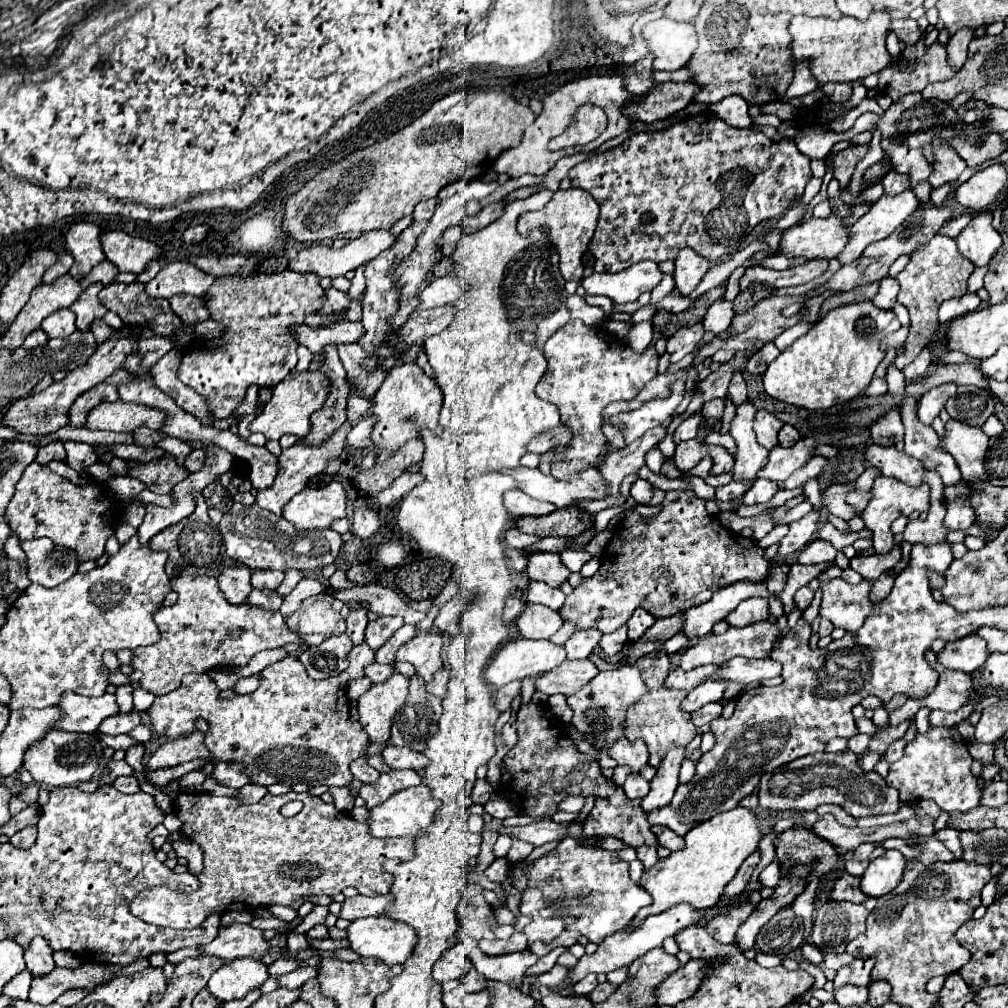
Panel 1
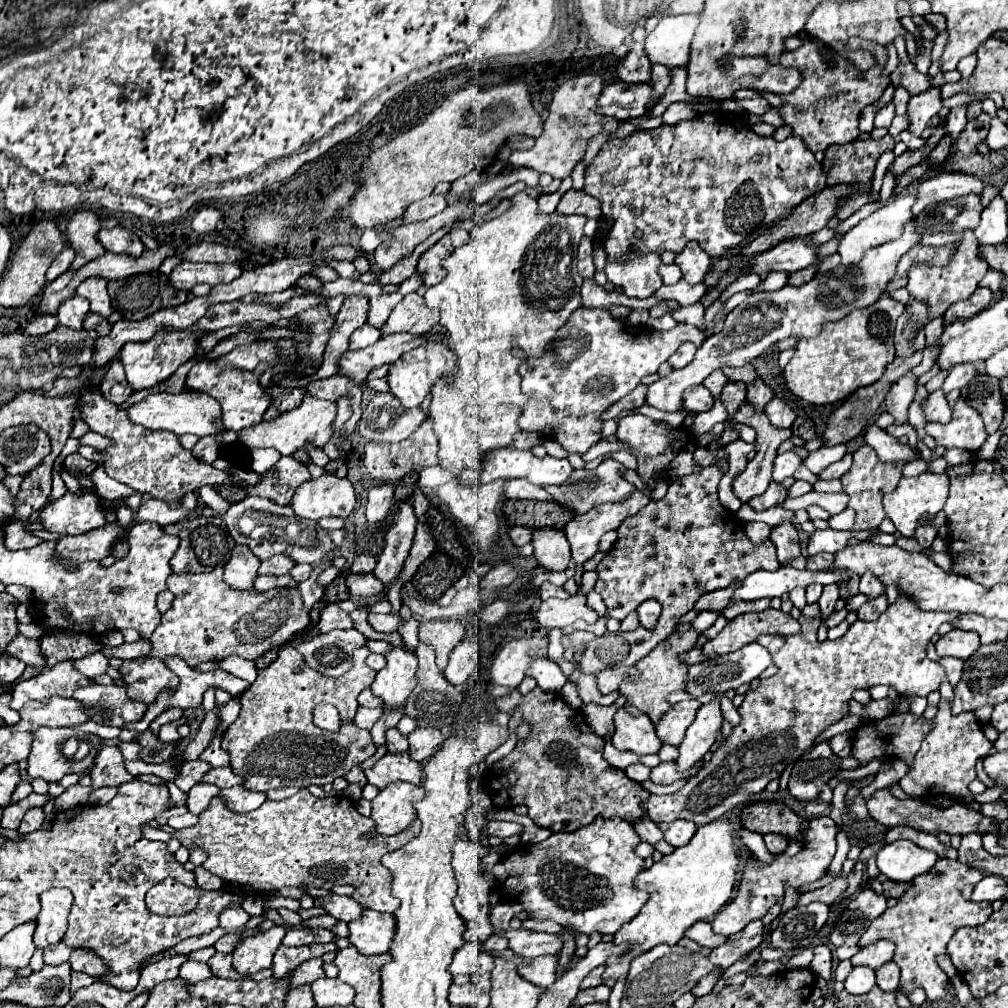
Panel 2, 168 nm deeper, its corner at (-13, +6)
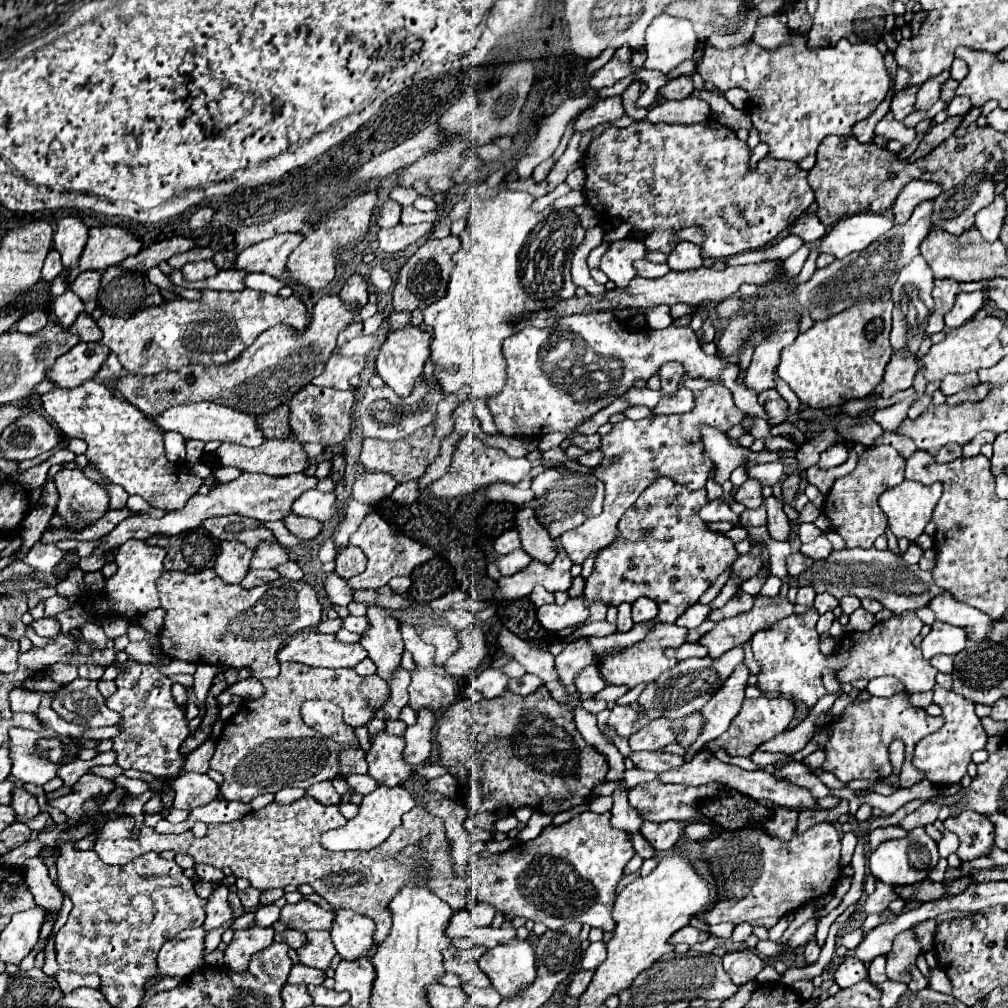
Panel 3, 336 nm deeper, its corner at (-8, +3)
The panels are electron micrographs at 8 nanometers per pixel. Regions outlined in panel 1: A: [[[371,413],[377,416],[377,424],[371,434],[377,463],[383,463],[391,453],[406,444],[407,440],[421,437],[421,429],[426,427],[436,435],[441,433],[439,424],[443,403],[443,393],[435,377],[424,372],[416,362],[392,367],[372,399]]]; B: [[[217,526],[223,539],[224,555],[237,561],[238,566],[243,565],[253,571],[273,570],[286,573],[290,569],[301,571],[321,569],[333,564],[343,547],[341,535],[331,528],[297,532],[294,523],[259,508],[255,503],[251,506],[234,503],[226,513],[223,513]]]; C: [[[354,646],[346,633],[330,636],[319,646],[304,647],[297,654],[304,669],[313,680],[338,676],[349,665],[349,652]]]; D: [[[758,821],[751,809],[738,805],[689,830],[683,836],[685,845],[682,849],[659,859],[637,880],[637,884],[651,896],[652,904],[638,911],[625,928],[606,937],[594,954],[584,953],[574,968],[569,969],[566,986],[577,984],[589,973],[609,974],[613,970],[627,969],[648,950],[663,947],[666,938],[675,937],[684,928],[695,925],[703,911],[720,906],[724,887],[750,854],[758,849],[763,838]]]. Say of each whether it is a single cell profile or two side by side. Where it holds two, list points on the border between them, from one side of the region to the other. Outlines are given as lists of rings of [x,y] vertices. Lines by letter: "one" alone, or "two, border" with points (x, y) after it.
A: one
B: one
C: one
D: two, border (701, 912), (688, 903), (678, 903), (650, 915), (637, 927), (623, 929)

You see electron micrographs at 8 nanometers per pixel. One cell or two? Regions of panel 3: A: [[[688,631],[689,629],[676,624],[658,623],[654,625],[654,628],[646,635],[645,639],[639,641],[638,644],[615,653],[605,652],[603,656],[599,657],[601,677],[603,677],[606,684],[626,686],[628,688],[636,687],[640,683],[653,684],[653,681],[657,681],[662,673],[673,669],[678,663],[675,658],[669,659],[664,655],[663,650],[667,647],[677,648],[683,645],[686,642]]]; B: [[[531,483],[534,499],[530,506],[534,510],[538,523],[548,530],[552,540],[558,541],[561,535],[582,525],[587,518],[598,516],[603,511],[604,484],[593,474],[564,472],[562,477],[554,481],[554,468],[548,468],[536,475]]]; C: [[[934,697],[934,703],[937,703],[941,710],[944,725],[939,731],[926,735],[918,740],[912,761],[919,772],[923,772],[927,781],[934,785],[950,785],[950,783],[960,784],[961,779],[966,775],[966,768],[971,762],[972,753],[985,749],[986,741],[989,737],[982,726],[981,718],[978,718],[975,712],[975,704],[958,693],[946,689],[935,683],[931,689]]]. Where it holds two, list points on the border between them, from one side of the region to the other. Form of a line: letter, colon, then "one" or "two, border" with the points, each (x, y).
A: one
B: one
C: one

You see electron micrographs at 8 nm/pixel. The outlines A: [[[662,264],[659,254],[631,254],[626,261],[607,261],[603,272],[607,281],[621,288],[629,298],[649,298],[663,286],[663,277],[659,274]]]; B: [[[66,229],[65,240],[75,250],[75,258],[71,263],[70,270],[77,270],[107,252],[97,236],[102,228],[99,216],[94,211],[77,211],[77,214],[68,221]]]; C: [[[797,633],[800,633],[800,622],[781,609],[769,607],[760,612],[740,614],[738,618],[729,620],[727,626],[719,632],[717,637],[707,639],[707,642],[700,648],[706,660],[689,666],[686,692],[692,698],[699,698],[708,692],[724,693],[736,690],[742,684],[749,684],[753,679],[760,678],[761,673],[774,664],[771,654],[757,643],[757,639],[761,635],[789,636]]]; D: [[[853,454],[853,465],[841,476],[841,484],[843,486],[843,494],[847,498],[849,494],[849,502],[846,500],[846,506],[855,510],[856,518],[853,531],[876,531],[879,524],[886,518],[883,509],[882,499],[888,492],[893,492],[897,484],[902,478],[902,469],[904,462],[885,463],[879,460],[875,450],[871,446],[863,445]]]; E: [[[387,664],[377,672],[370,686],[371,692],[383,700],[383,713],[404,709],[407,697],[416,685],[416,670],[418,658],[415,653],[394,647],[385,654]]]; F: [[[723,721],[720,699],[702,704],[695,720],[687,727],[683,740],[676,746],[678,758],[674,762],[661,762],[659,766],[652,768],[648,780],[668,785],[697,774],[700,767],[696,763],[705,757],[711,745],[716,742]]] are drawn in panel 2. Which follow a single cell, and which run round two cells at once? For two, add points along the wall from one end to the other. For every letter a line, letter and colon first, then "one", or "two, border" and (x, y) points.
A: one
B: one
C: two, border (756, 643), (747, 643), (738, 650), (714, 654), (706, 658)
D: one
E: one
F: two, border (675, 761), (675, 767), (680, 772), (695, 765)

